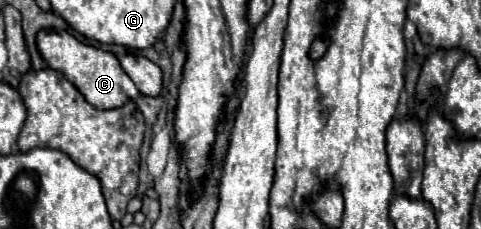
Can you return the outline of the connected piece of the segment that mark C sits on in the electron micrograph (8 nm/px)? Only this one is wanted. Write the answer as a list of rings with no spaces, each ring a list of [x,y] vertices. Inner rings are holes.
[[[40,32],[38,34],[38,50],[46,64],[66,76],[80,92],[82,96],[98,110],[112,110],[120,108],[130,100],[136,100],[140,96],[138,88],[134,88],[134,82],[122,72],[118,58],[112,52],[104,52],[100,48],[88,46],[80,40],[76,40],[68,32]]]

